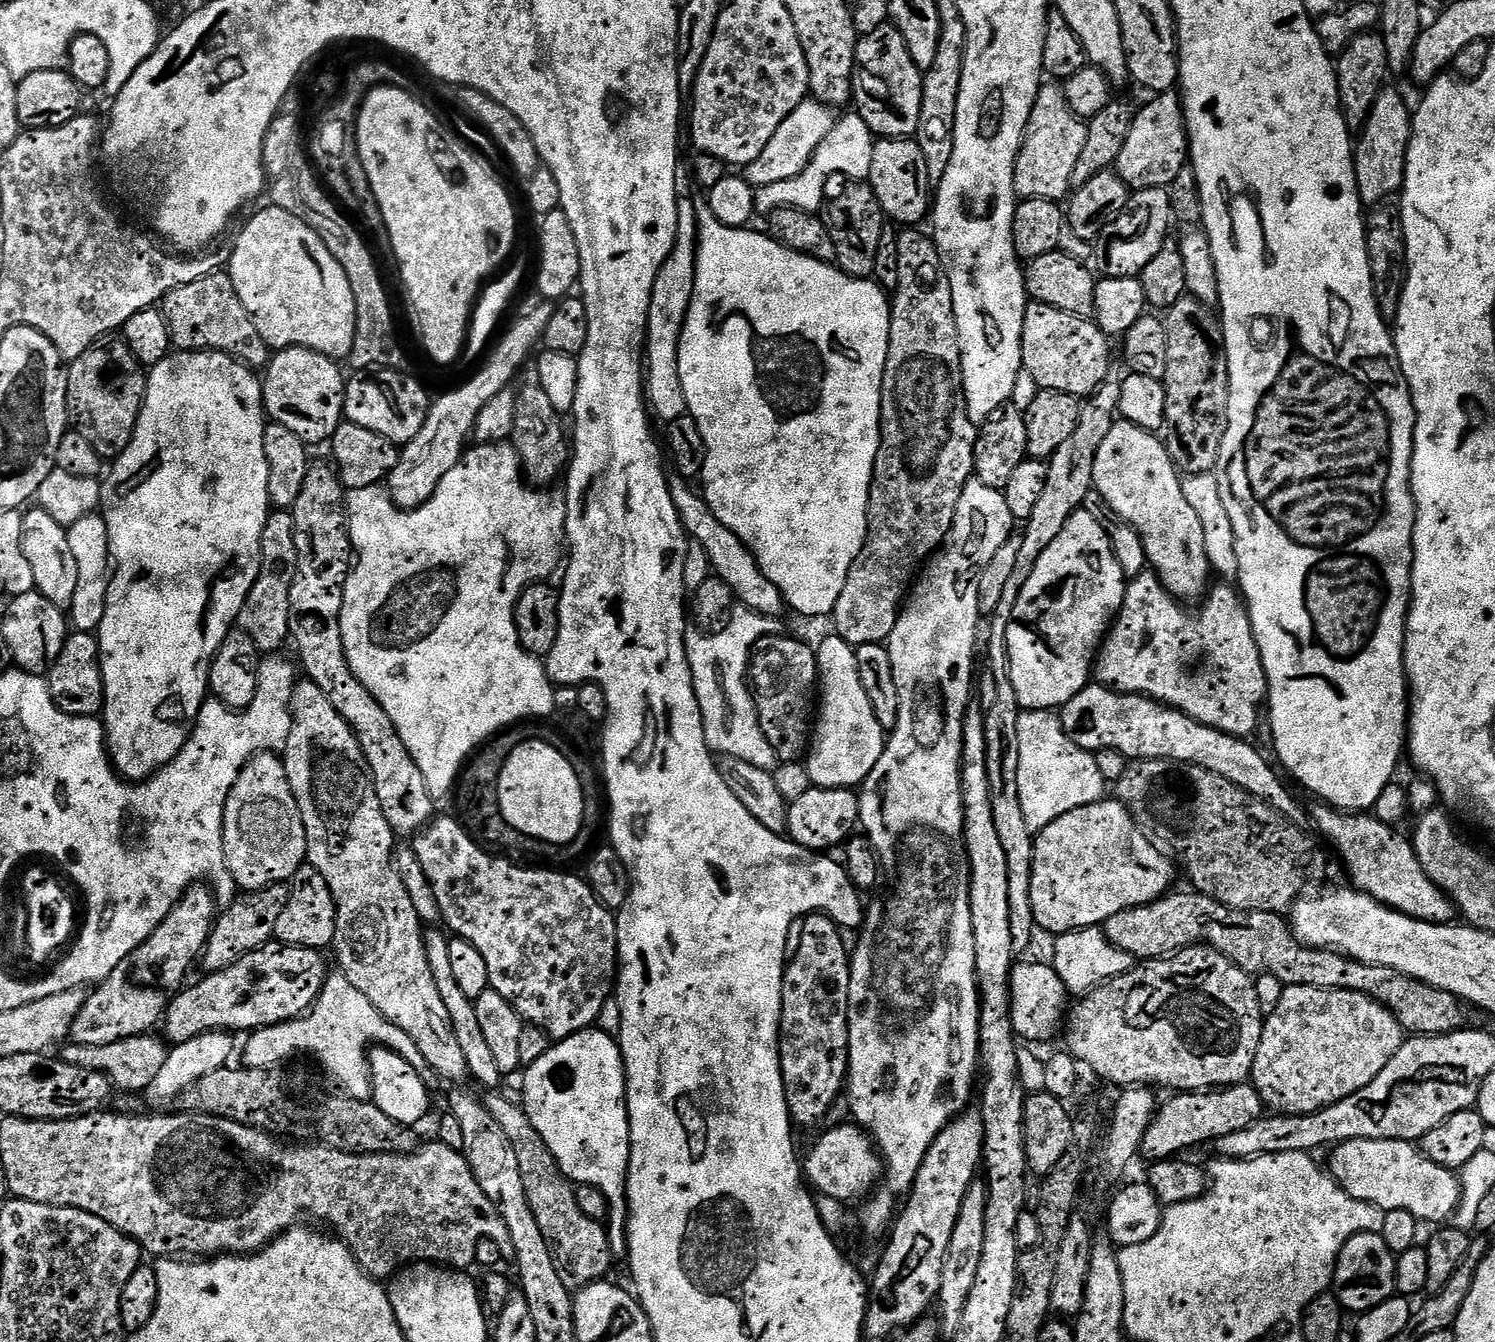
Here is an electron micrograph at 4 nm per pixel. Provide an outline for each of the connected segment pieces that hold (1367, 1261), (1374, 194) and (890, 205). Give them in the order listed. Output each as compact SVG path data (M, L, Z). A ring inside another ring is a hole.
M1363 1232L1342 1246L1332 1274L1332 1288L1340 1305L1354 1314L1368 1312L1372 1307L1397 1295L1396 1256L1387 1248L1380 1234Z
M1385 90L1374 102L1374 110L1368 116L1358 136L1354 148L1356 161L1356 181L1360 191L1360 203L1365 206L1380 204L1403 189L1406 174L1406 158L1412 137L1412 118L1410 104L1396 92Z
M877 139L874 143L874 158L870 162L870 174L867 183L871 184L878 202L882 206L885 217L889 221L897 220L900 226L916 226L920 219L930 212L930 185L926 174L926 158L922 158L922 150L916 145L915 139L902 140Z

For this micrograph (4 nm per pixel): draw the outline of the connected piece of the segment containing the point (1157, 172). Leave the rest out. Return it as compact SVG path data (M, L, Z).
M1179 91L1162 92L1151 97L1152 101L1137 111L1134 122L1130 126L1130 134L1126 134L1126 142L1122 145L1122 154L1118 154L1114 171L1128 184L1129 189L1141 192L1147 188L1167 188L1182 174L1189 163L1188 128L1184 125L1184 101Z

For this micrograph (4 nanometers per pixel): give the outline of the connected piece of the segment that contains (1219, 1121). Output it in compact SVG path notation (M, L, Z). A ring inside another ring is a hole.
M1250 1082L1232 1084L1229 1088L1214 1088L1203 1092L1181 1092L1159 1105L1140 1144L1140 1156L1148 1162L1171 1160L1187 1148L1208 1144L1211 1140L1222 1142L1238 1130L1246 1130L1265 1115L1266 1105L1258 1090Z

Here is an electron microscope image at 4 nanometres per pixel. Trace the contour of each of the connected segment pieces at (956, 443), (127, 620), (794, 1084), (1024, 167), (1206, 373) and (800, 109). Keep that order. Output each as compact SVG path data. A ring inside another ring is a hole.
M920 230L901 231L896 238L900 285L894 289L890 300L888 353L880 387L880 444L868 495L867 533L858 558L846 574L846 584L842 586L842 594L838 594L838 602L830 617L831 623L836 623L835 635L853 646L887 641L918 569L944 543L962 490L975 473L973 450L979 429L969 418L965 402L960 335L953 312L950 278L940 251L936 249L935 239L916 231ZM900 300L916 300L916 304L900 304Z
M173 351L165 360L158 362L147 373L148 388L144 391L144 405L140 411L140 417L136 423L136 433L133 434L132 440L126 446L123 454L116 457L111 465L112 473L108 477L105 475L102 480L100 489L100 503L102 505L102 515L106 522L106 530L108 531L108 554L110 557L110 579L108 581L108 593L104 602L104 613L102 614L102 622L98 629L98 639L100 641L100 669L102 670L102 678L104 679L104 710L102 713L102 723L104 725L104 735L106 737L106 747L111 753L110 759L112 767L125 781L139 782L147 780L150 776L155 776L160 769L167 766L175 756L182 750L182 746L188 741L192 730L193 721L200 714L200 707L204 705L206 697L209 695L208 675L212 669L212 659L216 656L217 650L222 646L222 642L228 637L230 629L239 621L240 611L246 602L246 594L250 594L250 586L256 580L256 572L248 567L253 567L254 561L257 559L260 551L260 539L262 538L262 526L266 526L266 518L270 511L268 503L268 483L270 482L270 466L266 462L266 450L264 449L264 425L266 423L266 413L264 410L264 390L262 380L253 369L247 364L235 360L232 356L228 356L225 352L182 352Z
M813 912L811 916L802 919L802 939L799 940L797 952L787 961L782 982L782 1010L780 1011L780 1069L784 1079L784 1093L788 1103L788 1114L792 1117L793 1125L808 1128L816 1124L827 1114L832 1102L839 1096L846 1084L848 1075L848 999L850 998L850 952L843 948L842 938L839 937L839 927L831 915L823 912Z
M1056 82L1041 83L1024 139L1020 141L1020 153L1016 156L1014 190L1017 197L1063 201L1072 188L1074 166L1082 155L1082 146L1086 146L1087 133L1087 123L1070 110L1063 87Z
M1185 295L1173 308L1167 309L1164 329L1168 361L1162 381L1166 390L1166 414L1162 436L1177 469L1189 476L1202 476L1211 473L1219 465L1220 451L1228 429L1228 356L1224 352L1222 324L1217 313L1209 305L1198 302L1193 296Z
M806 98L790 114L790 118L786 118L786 122L778 126L774 138L770 138L770 142L766 142L764 147L756 153L754 162L743 165L744 181L757 189L770 186L774 182L786 182L802 174L802 170L806 170L813 154L818 150L818 146L822 146L826 134L830 134L836 121L837 117L833 109L827 104L822 104L815 98Z

